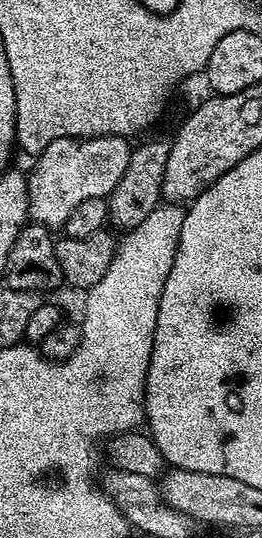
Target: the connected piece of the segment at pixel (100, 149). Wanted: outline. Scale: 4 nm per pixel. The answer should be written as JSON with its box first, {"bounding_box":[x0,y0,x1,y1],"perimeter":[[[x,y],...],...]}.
{"bounding_box":[26,136,132,230],"perimeter":[[[66,136],[57,138],[45,146],[45,150],[39,156],[34,157],[31,172],[26,173],[27,197],[29,198],[28,217],[34,223],[44,224],[52,230],[62,229],[63,223],[73,214],[73,210],[81,202],[88,198],[106,198],[111,195],[113,186],[121,182],[121,176],[125,174],[125,168],[129,166],[132,145],[126,136]]]}

